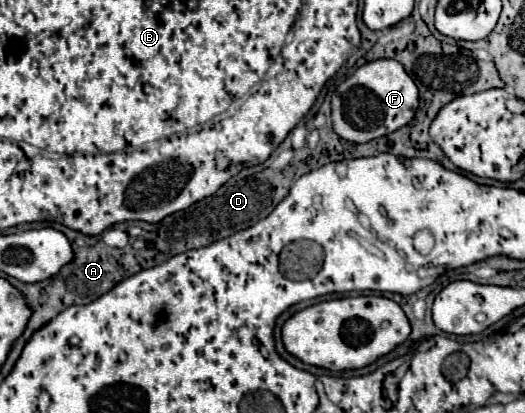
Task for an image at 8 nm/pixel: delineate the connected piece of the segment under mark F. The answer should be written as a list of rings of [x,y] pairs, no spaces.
[[[374,60],[346,78],[332,96],[334,132],[356,144],[370,142],[406,126],[418,108],[418,88],[398,60]]]

